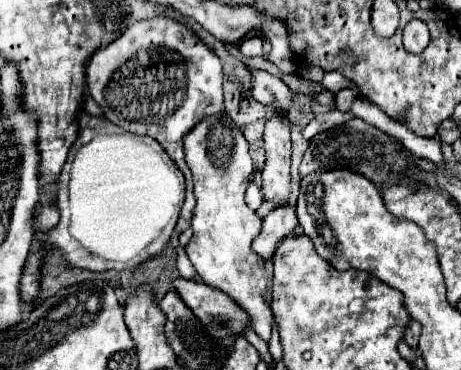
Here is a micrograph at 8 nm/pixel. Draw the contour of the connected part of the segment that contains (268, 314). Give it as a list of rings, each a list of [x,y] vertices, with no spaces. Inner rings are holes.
[[[222,113],[200,121],[184,137],[186,163],[194,177],[196,207],[192,217],[192,239],[186,253],[202,281],[224,291],[250,317],[250,327],[264,341],[272,333],[272,311],[264,299],[268,291],[268,265],[252,251],[252,241],[262,229],[262,219],[244,201],[244,191],[252,177],[252,159],[242,131]]]

